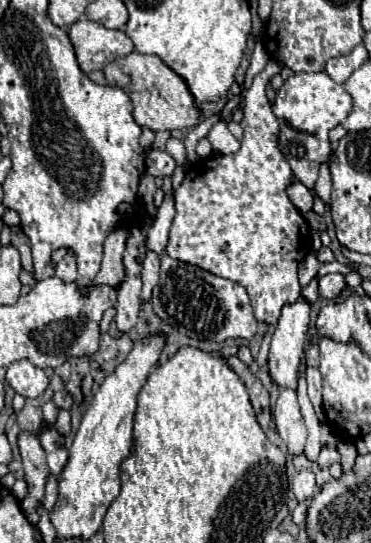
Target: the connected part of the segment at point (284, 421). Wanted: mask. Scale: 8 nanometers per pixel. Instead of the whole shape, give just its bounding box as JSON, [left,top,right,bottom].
[274,390,306,456]

